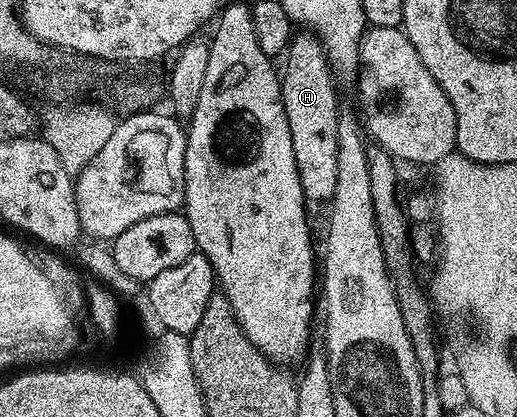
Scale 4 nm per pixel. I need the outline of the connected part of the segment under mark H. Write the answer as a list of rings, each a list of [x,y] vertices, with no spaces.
[[[298,32],[290,39],[284,54],[286,63],[280,66],[280,81],[282,83],[282,103],[288,116],[288,128],[292,131],[292,152],[296,152],[296,168],[300,172],[300,184],[304,196],[311,207],[329,203],[336,192],[336,148],[338,133],[336,132],[336,116],[340,95],[334,91],[335,77],[332,75],[326,60],[321,42],[309,32]]]

